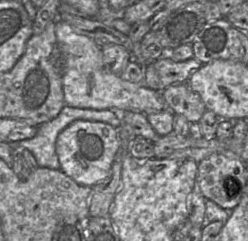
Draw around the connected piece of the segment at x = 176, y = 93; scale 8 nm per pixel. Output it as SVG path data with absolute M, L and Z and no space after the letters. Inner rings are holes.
M187 82L167 87L161 96L175 115L183 115L190 123L199 123L207 111L200 96L190 89Z

